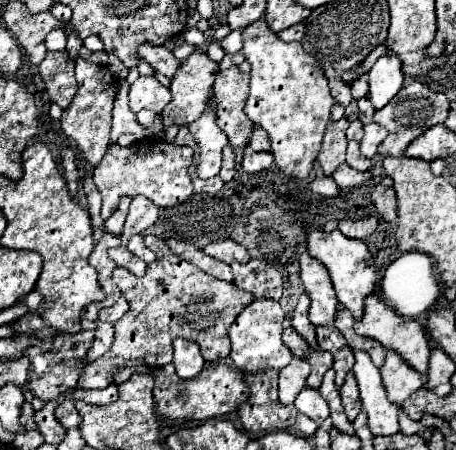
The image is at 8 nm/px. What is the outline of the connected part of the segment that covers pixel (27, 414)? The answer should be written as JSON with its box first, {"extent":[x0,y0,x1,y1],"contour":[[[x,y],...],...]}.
{"extent":[19,402,37,430],"contour":[[[25,402],[23,404],[23,410],[21,410],[21,416],[19,416],[19,422],[23,422],[23,426],[27,428],[27,430],[35,430],[37,428],[37,424],[35,424],[35,420],[33,420],[33,406],[29,404],[29,402]]]}

